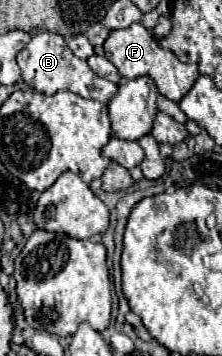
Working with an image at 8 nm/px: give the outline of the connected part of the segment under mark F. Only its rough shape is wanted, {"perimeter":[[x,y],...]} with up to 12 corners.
{"perimeter":[[141,23],[111,31],[105,57],[125,79],[147,75],[181,101],[199,77]]}

